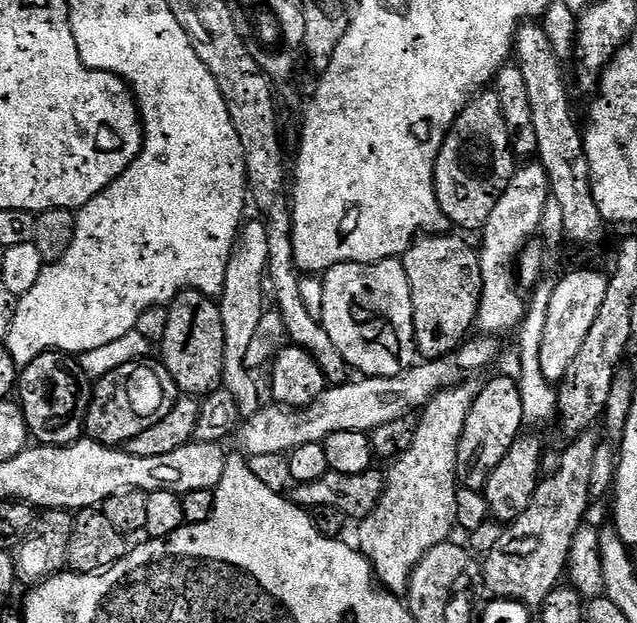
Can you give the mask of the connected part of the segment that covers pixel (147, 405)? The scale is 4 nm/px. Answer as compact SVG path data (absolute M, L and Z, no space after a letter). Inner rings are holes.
M136 362L117 366L109 374L105 374L100 380L94 381L89 392L87 405L87 418L85 432L94 443L108 446L123 446L128 440L132 440L141 434L141 430L149 430L169 414L169 410L175 406L176 397L173 393L169 377L162 367L147 364L148 362Z

